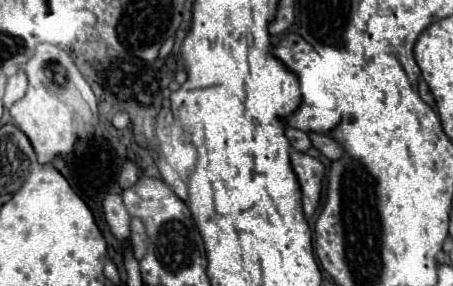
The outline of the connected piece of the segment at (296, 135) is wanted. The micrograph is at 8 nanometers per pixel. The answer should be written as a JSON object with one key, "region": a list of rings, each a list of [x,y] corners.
{"region":[[[285,128],[285,136],[289,138],[289,144],[299,150],[299,152],[305,152],[309,146],[311,146],[311,140],[309,136],[303,132],[303,130],[295,130],[295,128]]]}

